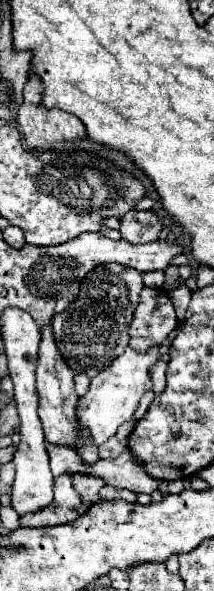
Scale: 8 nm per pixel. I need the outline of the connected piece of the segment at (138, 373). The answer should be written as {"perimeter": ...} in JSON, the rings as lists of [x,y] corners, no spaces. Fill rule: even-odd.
{"perimeter":[[[126,346],[124,354],[118,356],[106,370],[102,370],[98,376],[92,378],[90,390],[84,398],[78,402],[78,420],[84,428],[90,430],[94,444],[104,444],[110,436],[116,434],[118,426],[128,422],[146,390],[152,390],[152,378],[150,378],[150,366],[160,358],[160,346],[152,346],[146,352],[136,352],[134,348]]]}

